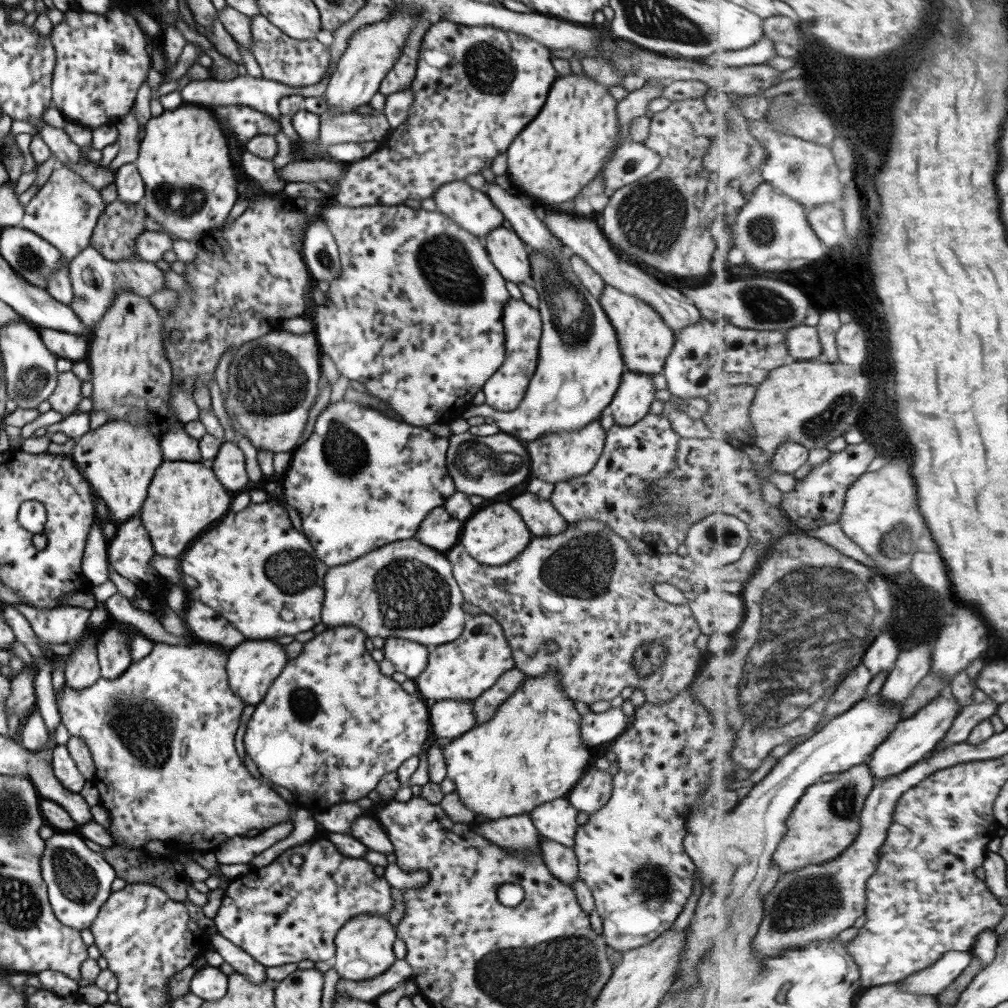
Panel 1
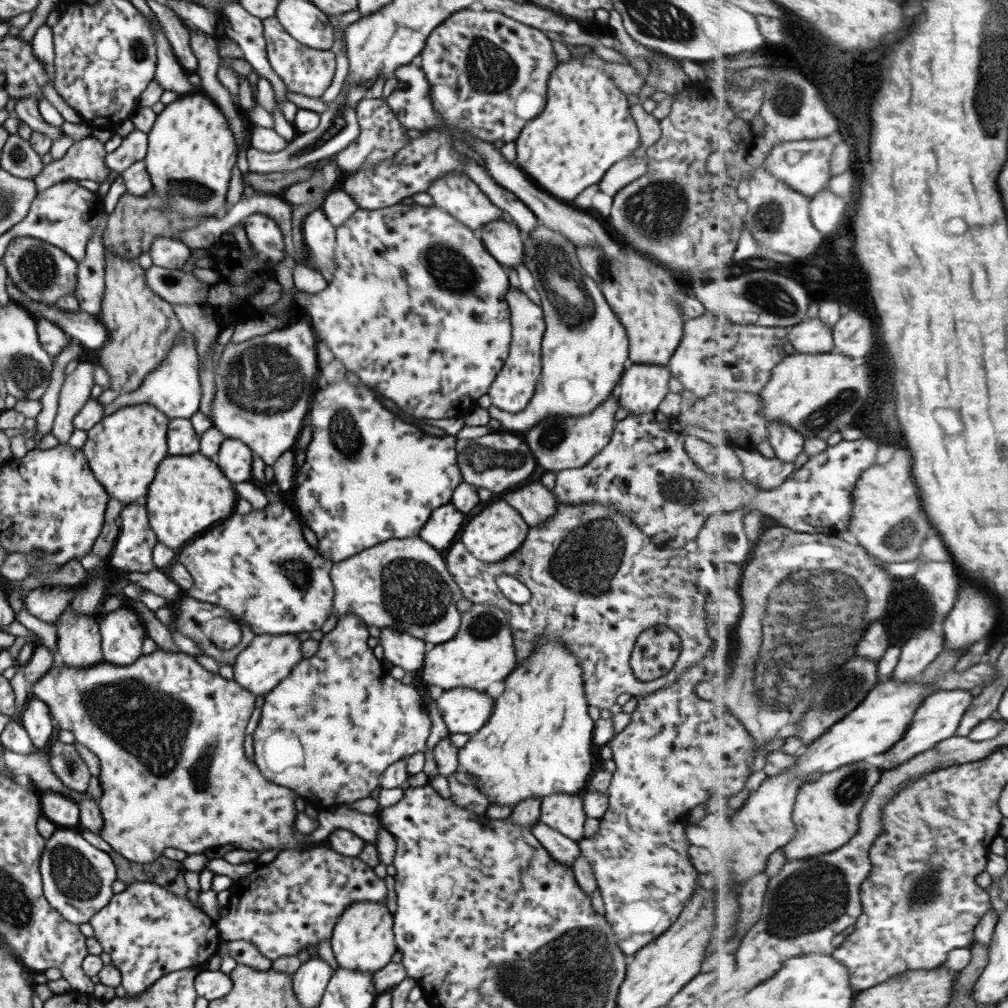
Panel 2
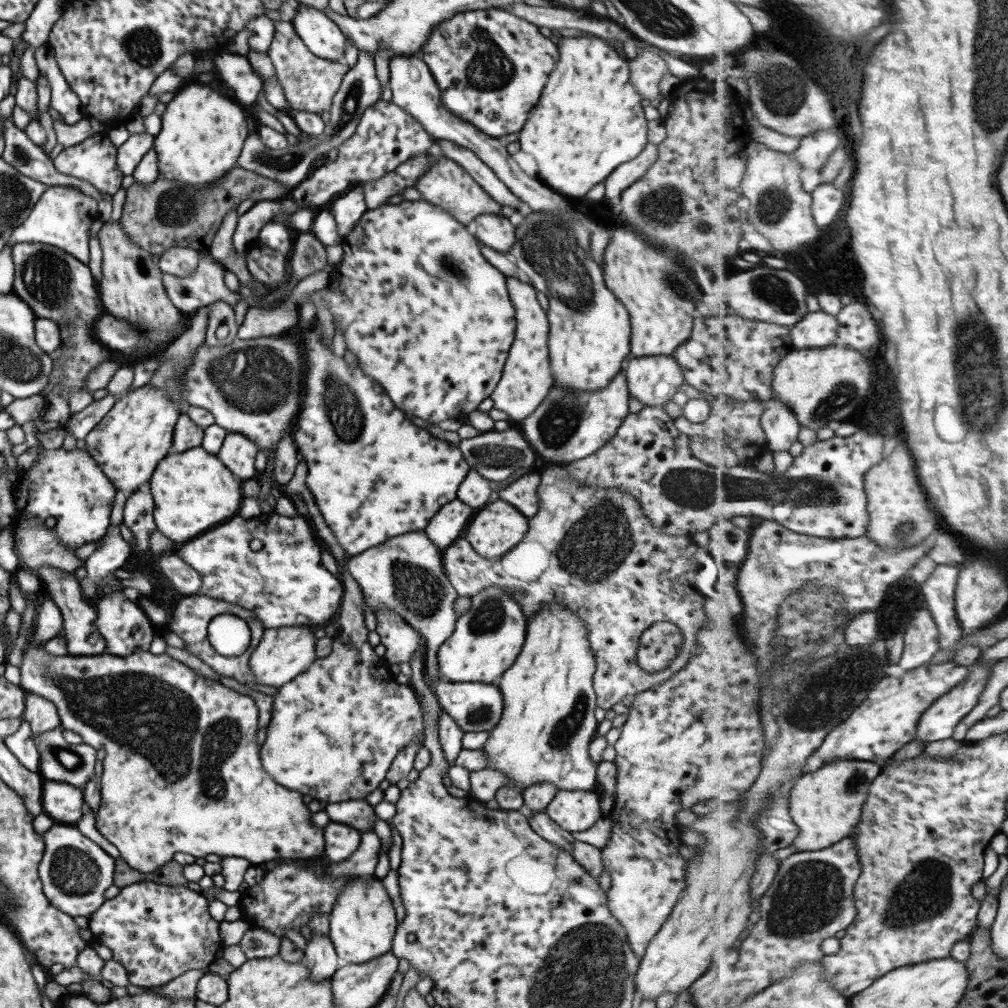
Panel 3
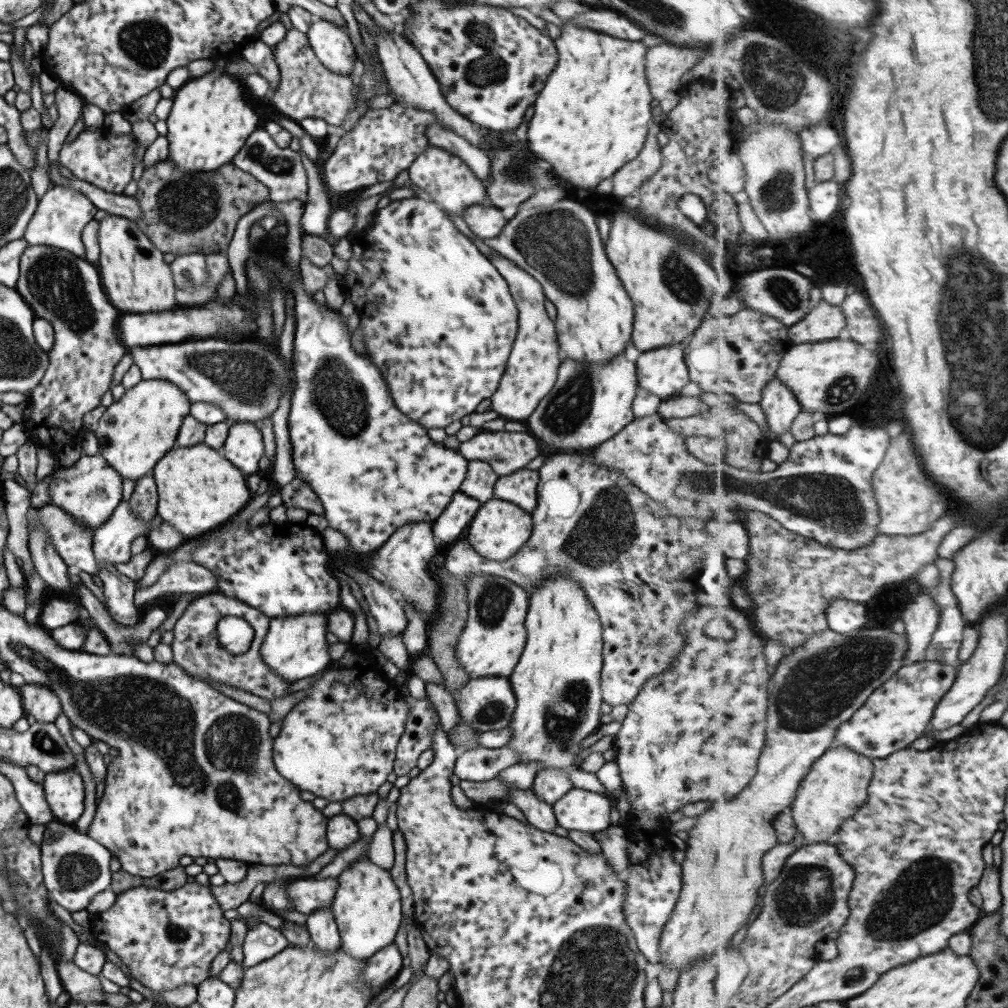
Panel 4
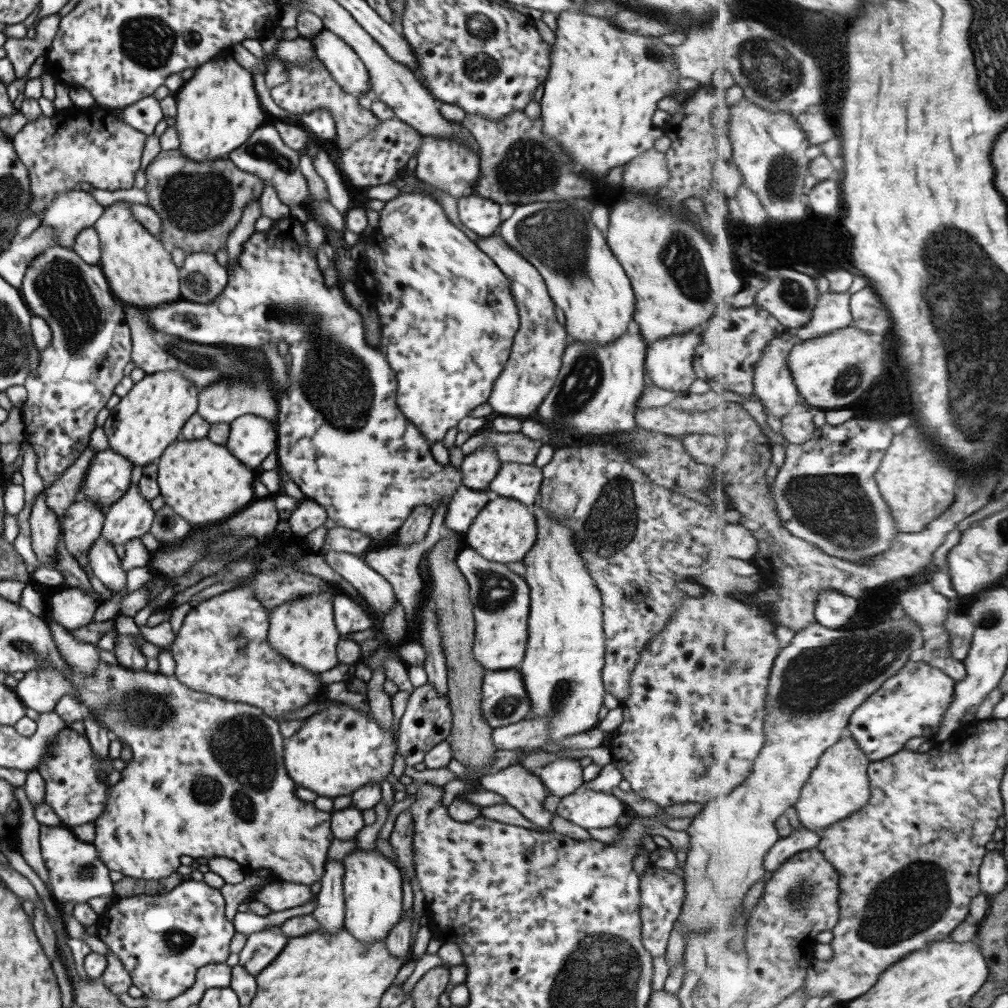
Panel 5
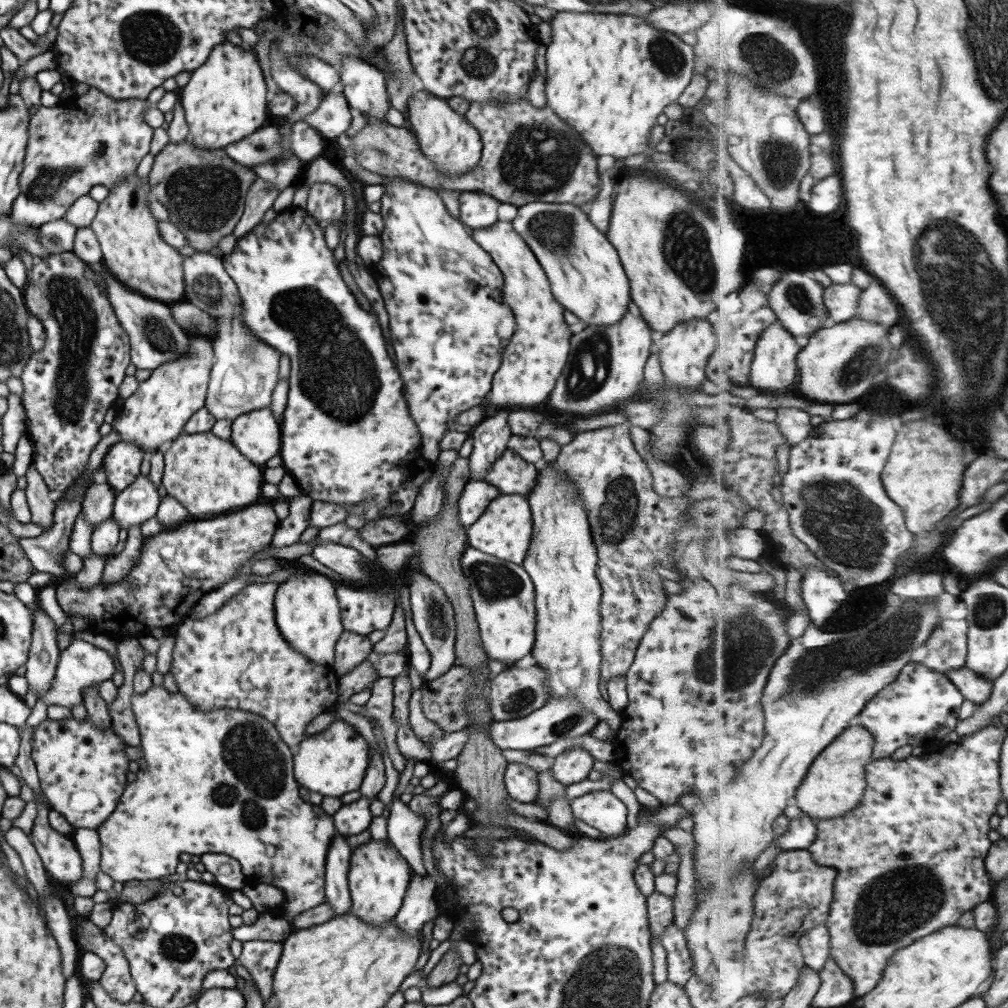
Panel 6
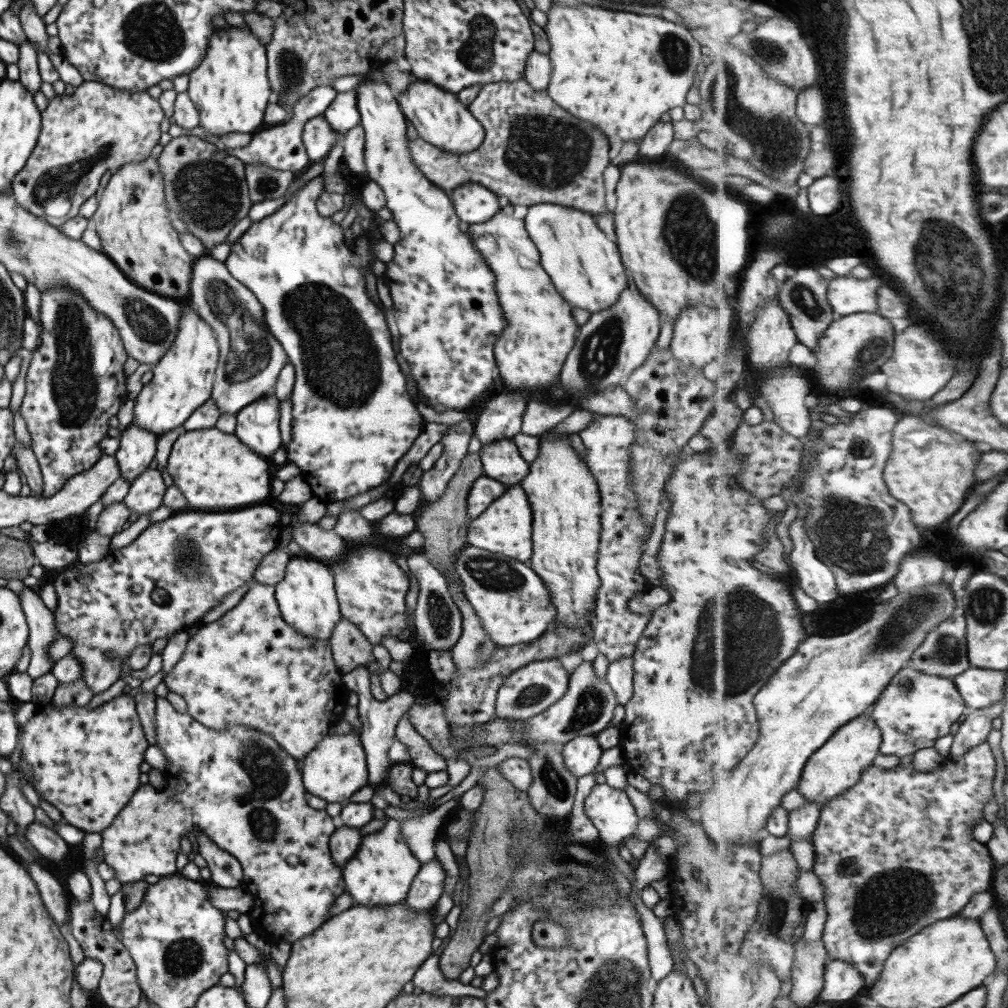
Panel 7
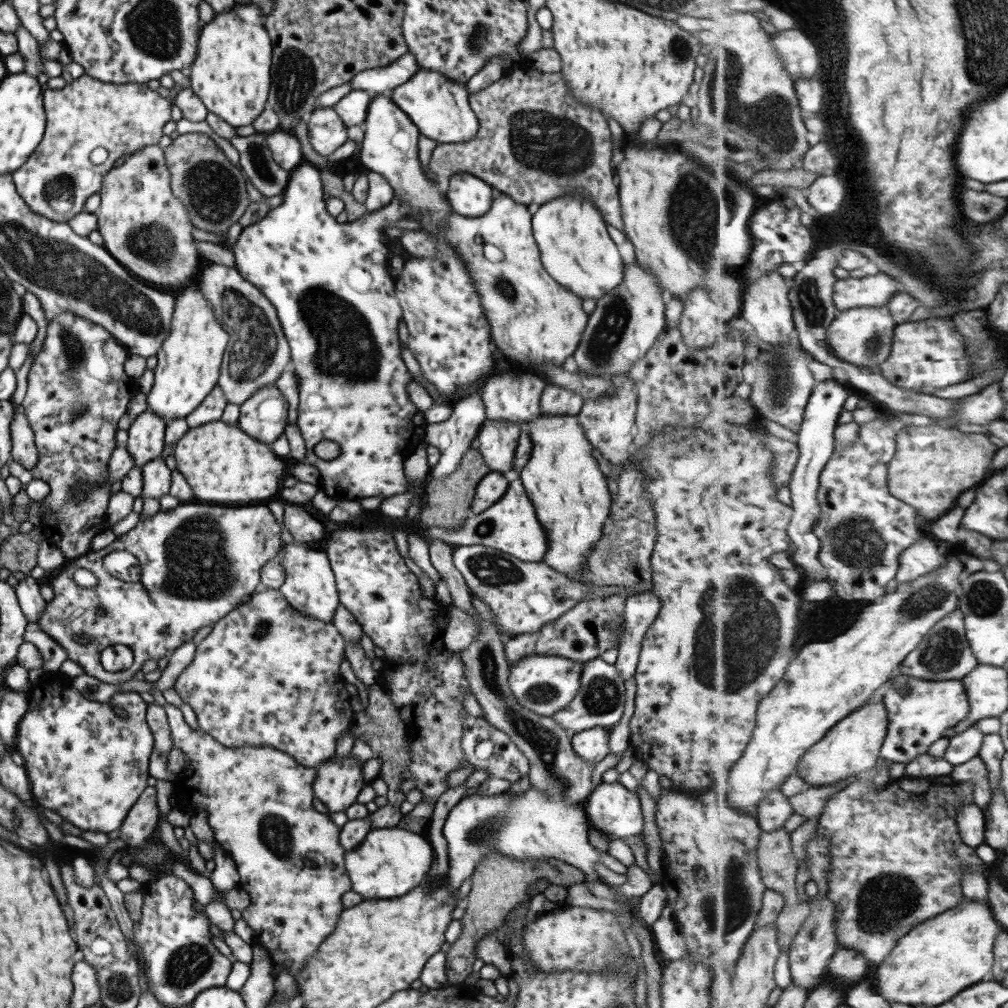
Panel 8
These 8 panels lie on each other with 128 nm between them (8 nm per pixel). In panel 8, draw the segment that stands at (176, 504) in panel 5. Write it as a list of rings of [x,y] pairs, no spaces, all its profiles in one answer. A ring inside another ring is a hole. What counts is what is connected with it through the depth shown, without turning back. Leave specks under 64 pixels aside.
[[[215,420],[195,428],[188,428],[182,438],[173,446],[169,459],[170,465],[185,478],[193,492],[192,501],[205,504],[245,504],[255,500],[265,500],[277,493],[279,480],[285,474],[285,464],[281,457],[271,452],[265,444],[241,432],[237,424],[225,424],[223,420]]]

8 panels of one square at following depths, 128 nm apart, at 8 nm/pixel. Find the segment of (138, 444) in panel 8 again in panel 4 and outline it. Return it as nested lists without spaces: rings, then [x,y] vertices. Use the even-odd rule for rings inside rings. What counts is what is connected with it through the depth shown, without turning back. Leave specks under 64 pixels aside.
[[[97,454],[81,455],[71,465],[59,464],[52,470],[53,477],[49,481],[47,494],[49,505],[57,506],[69,514],[77,524],[91,528],[93,531],[109,518],[113,509],[121,500],[121,476]]]

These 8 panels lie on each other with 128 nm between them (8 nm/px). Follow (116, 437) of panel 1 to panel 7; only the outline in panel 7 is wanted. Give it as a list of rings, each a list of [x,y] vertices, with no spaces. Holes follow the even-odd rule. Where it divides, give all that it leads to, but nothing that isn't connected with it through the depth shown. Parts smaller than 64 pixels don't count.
[[[183,304],[180,309],[175,338],[150,369],[152,377],[137,393],[131,411],[131,424],[137,424],[157,437],[181,427],[187,417],[210,398],[219,356],[219,344],[209,324],[201,320],[190,306]]]

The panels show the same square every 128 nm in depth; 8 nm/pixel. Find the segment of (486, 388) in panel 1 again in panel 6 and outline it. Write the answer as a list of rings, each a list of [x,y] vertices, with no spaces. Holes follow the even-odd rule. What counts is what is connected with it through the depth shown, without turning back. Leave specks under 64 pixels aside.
[[[497,220],[495,224],[488,228],[473,229],[470,236],[479,247],[487,252],[501,271],[503,275],[502,299],[508,305],[515,319],[515,330],[513,330],[507,346],[503,348],[499,368],[493,373],[489,402],[496,406],[497,409],[534,409],[537,404],[547,398],[547,394],[555,386],[557,376],[561,374],[565,364],[565,356],[567,356],[567,350],[569,350],[569,336],[572,334],[569,334],[567,324],[563,320],[561,306],[549,294],[548,280],[543,269],[539,266],[537,258],[533,256],[531,248],[527,248],[522,238],[511,229],[510,223],[509,221]]]

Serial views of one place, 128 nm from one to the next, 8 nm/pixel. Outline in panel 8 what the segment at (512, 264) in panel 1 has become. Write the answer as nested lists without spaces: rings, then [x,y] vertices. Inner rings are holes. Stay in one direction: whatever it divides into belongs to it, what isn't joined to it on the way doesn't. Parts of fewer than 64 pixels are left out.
[[[458,173],[449,178],[444,196],[451,213],[477,217],[488,212],[493,200],[493,190],[471,174]]]

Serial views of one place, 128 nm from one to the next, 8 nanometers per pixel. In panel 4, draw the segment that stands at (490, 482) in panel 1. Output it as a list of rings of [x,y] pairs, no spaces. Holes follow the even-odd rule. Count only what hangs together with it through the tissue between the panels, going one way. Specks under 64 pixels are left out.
[[[480,430],[470,440],[461,442],[458,453],[466,460],[481,460],[500,476],[524,468],[539,454],[537,442],[528,432]]]

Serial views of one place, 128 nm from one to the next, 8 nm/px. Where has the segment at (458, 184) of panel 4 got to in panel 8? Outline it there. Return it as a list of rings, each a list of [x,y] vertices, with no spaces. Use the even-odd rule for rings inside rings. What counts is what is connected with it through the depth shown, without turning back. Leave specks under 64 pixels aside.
[[[418,69],[409,80],[392,88],[388,92],[388,97],[417,127],[419,135],[437,143],[467,142],[475,136],[479,128],[478,117],[475,116],[468,103],[465,84],[455,84],[453,80],[447,80],[447,76],[439,72]]]

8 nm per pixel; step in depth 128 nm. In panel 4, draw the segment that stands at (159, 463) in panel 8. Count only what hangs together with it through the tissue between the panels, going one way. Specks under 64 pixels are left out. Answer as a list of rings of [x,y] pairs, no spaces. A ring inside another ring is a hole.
[[[120,500],[109,518],[93,530],[93,556],[96,562],[116,565],[129,561],[130,544],[139,535],[146,536],[145,524],[129,512],[129,502]]]

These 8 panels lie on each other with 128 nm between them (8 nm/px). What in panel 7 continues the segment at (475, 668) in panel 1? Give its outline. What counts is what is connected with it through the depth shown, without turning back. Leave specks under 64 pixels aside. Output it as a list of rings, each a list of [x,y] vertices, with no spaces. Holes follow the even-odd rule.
[[[467,545],[455,558],[453,569],[459,575],[462,592],[496,648],[531,643],[553,622],[555,608],[549,592],[526,563]]]

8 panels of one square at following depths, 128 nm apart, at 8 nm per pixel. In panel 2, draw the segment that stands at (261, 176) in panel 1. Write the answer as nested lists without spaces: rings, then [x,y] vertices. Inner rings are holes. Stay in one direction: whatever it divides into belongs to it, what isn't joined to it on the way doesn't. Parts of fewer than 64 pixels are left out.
[[[349,84],[342,88],[337,96],[328,103],[327,110],[319,115],[318,125],[309,132],[297,134],[291,142],[285,145],[283,150],[277,152],[261,152],[255,148],[247,147],[246,162],[248,172],[254,174],[269,174],[275,172],[290,172],[303,165],[315,163],[315,161],[334,158],[337,152],[343,151],[347,144],[357,138],[359,125],[355,116],[355,105],[357,101],[365,97],[367,88],[361,84]]]

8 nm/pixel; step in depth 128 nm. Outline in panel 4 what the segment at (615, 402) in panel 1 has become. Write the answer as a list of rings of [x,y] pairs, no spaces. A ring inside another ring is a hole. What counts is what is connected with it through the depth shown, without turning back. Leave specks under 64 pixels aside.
[[[683,343],[643,352],[634,362],[637,387],[662,400],[677,396],[679,390],[689,382],[683,362]]]

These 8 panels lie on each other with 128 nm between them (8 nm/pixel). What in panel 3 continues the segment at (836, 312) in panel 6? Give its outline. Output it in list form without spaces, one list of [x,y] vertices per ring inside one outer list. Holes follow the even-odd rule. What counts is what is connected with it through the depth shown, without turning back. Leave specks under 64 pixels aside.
[[[822,311],[808,313],[791,328],[791,338],[794,341],[792,349],[827,348],[838,344],[839,327],[836,316]]]

